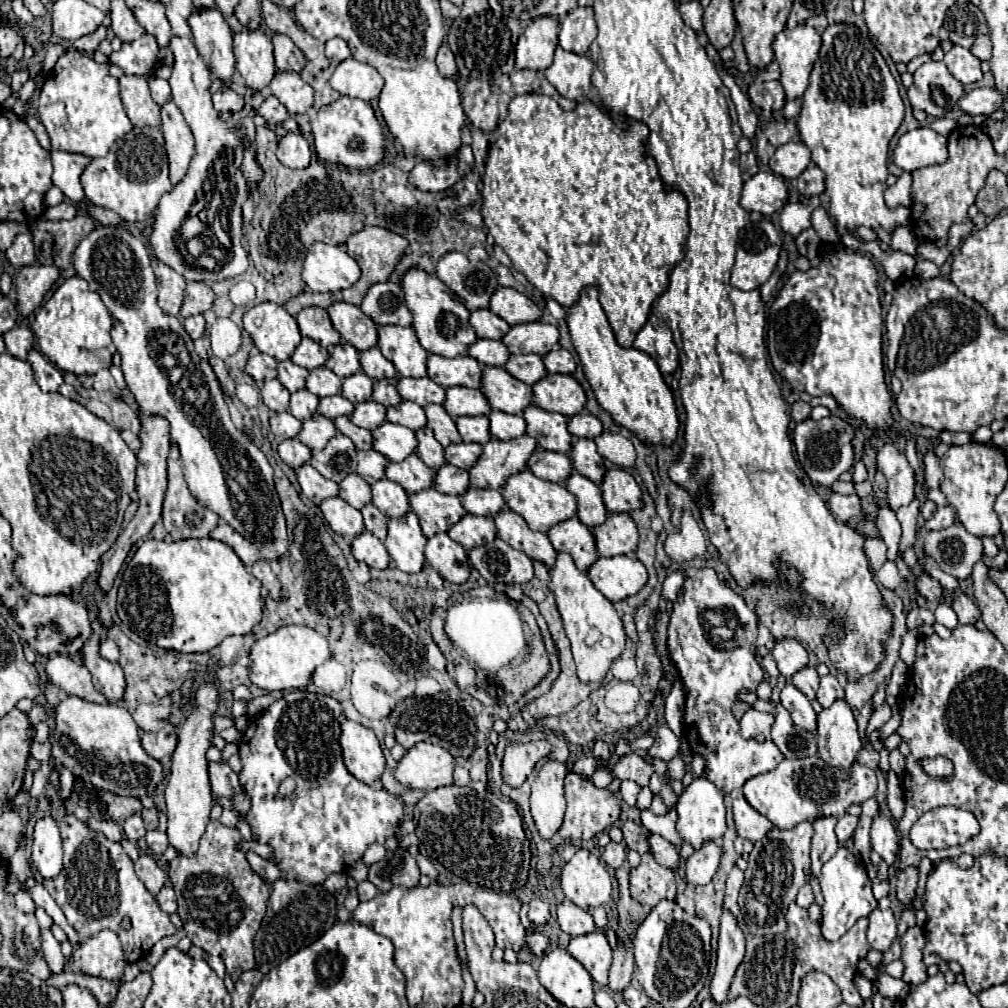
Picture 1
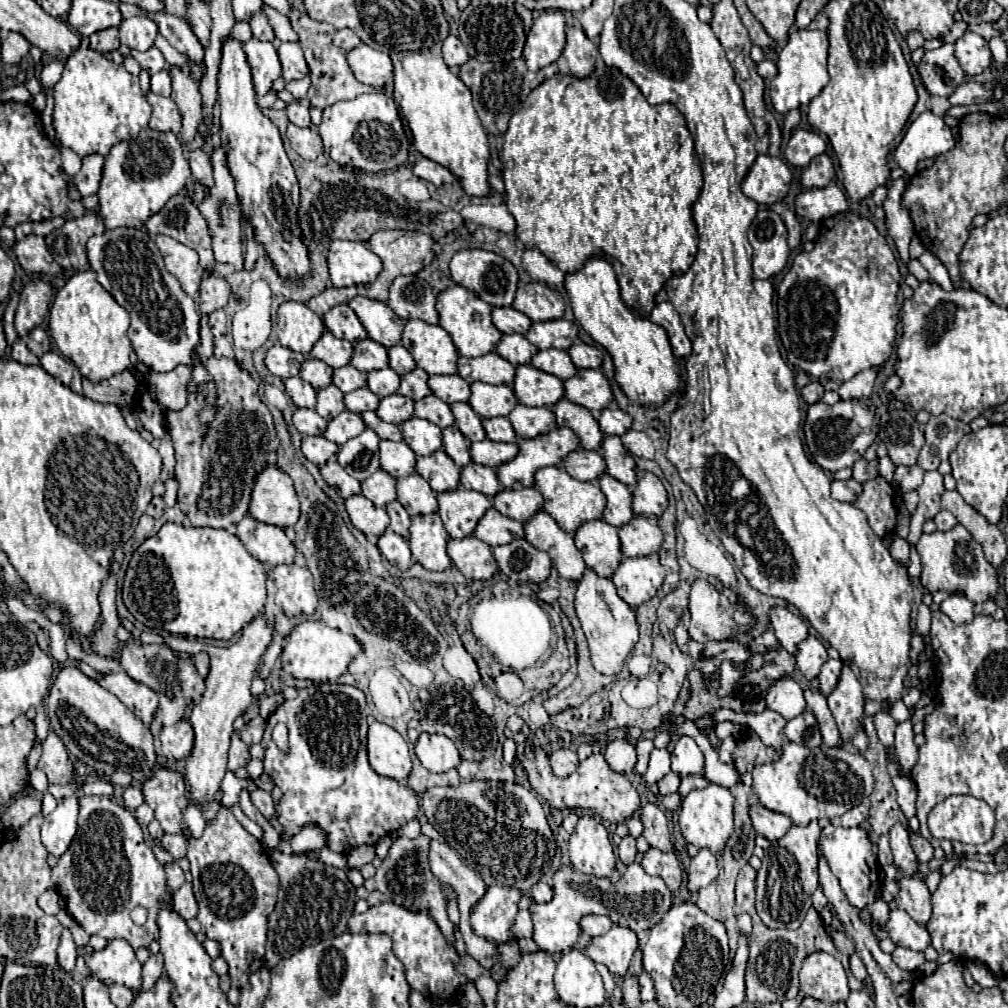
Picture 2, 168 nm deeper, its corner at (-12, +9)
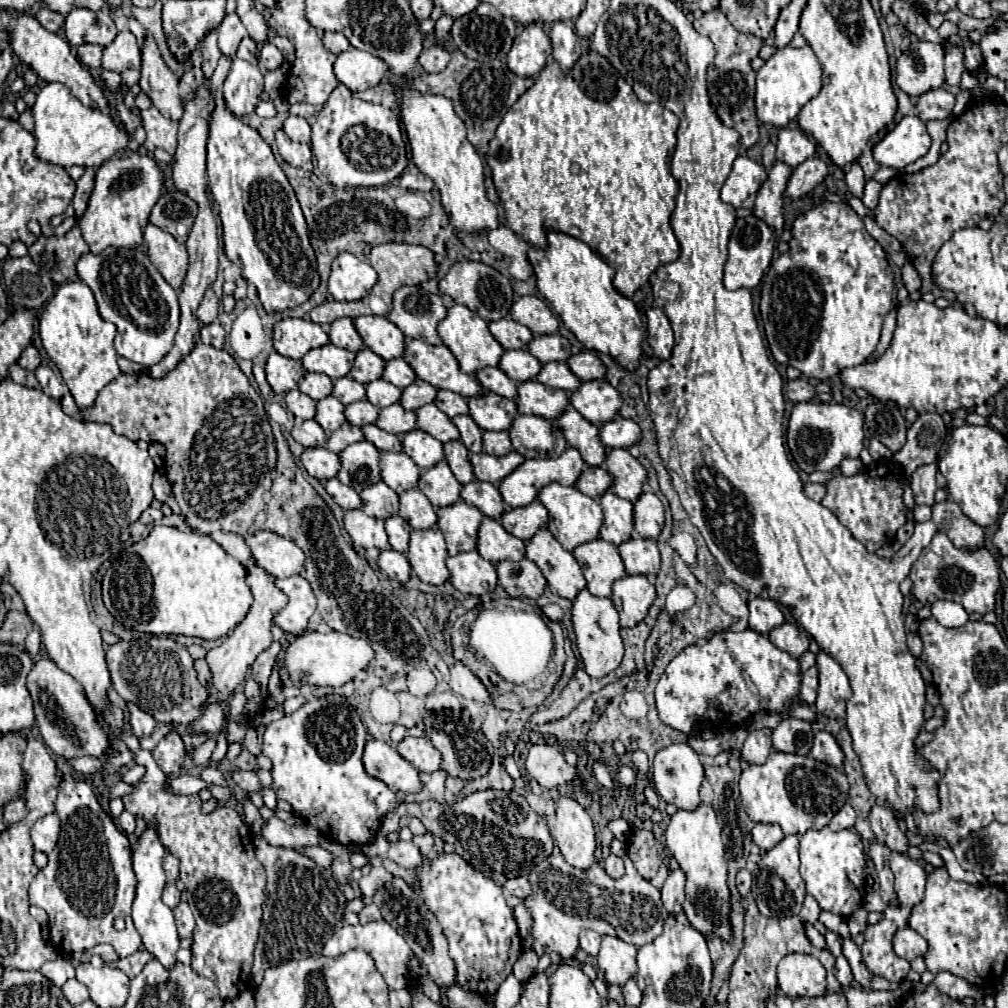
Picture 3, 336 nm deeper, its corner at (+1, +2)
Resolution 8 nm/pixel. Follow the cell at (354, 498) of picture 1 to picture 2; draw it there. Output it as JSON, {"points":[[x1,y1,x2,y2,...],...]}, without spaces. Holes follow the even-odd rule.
{"points":[[377,469,371,477,367,477,363,483,361,483,361,493,373,501,377,507,385,507,387,503,395,501,397,499,397,493,395,493,395,479,383,471,383,469]]}

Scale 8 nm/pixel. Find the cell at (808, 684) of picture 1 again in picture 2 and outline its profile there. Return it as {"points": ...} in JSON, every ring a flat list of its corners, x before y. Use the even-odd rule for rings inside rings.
{"points":[[809,635,807,641,799,643,799,647,797,647,795,661,797,661,797,667,799,667,799,671,803,673,803,677,805,677,807,681,811,681,811,679,815,679,815,677,819,675,819,671,821,671,821,667,825,665,827,659,829,659,829,657,827,657,825,647,823,647,821,641,819,641,817,637,813,637,813,635]]}

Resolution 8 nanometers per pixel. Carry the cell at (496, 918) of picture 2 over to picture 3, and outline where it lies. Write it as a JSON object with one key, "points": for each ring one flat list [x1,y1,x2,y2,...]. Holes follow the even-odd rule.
{"points":[[456,852,436,854,434,858,428,858,422,866,414,870,414,874,418,884,410,884,410,888,424,900,426,908,438,918,442,926,442,932,450,944,450,958,456,964,456,984,468,992,482,996,490,1006,494,1006,494,996,498,986,512,974,512,966,522,954,514,910,506,904,502,888,494,880,486,878,480,870,476,870]]}

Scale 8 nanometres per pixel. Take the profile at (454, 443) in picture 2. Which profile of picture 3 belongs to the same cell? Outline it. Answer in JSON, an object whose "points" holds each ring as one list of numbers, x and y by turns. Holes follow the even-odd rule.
{"points":[[452,440,444,444,444,452,446,452,446,462,450,464,450,470,456,476,456,480,462,484,472,482,474,470,470,464,470,452,466,450,466,446,460,440]]}

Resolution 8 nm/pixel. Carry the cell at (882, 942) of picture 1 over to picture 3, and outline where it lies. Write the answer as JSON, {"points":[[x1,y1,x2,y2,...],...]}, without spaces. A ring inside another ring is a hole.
{"points":[[904,928,894,936,894,952,904,960,914,960,928,952,928,942,912,928]]}

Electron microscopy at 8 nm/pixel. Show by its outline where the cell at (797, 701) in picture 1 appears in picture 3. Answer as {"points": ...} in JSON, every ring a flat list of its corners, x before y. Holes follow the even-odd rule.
{"points":[[816,732,810,756,814,760,826,762,828,766,834,766,834,768,842,768,842,762,844,762,842,748,838,746,836,738,832,734,826,734,826,732]]}

